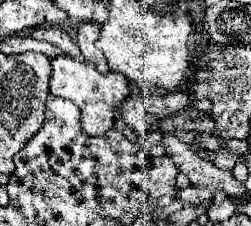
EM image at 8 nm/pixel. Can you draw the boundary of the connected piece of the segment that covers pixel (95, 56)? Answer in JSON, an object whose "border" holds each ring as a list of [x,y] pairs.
{"border":[[[81,23],[79,31],[77,31],[77,45],[79,45],[85,61],[91,61],[99,73],[107,73],[109,71],[107,59],[105,59],[103,51],[95,47],[99,33],[101,33],[101,27],[97,23]]]}

